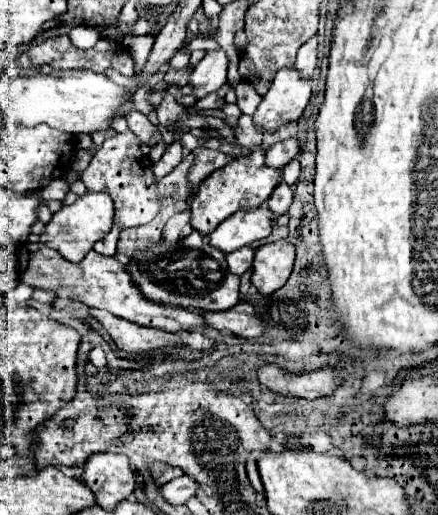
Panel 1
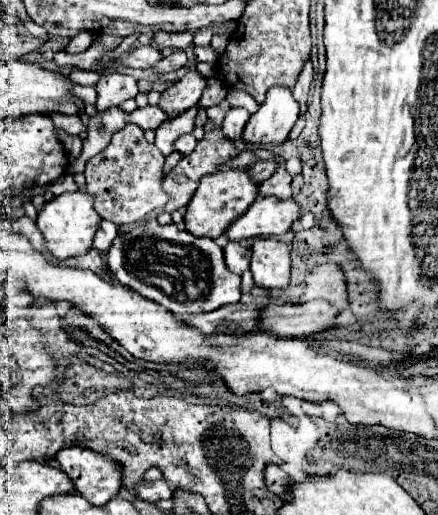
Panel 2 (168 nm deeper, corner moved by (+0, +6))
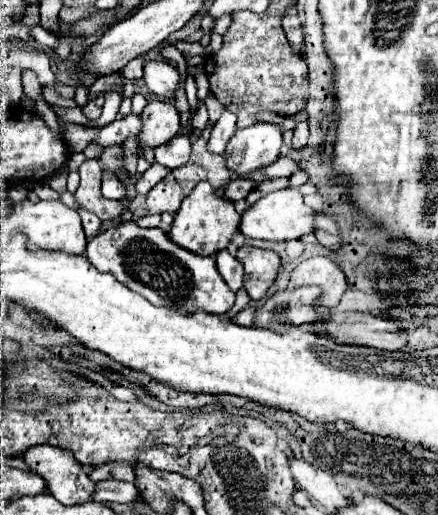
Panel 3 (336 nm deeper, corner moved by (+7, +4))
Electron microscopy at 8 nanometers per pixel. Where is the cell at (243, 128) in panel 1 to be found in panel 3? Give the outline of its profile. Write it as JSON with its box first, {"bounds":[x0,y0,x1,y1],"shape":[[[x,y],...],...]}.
{"bounds":[208,109,236,153],"shape":[[[228,109],[222,111],[222,117],[218,119],[218,123],[212,127],[212,135],[208,141],[208,151],[212,153],[224,153],[230,137],[236,133],[236,115]]]}

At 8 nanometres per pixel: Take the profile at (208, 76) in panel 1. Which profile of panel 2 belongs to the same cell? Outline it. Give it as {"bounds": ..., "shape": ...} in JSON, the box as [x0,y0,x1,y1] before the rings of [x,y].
{"bounds":[157,71,207,121],"shape":[[[191,71],[179,83],[165,89],[157,105],[159,105],[159,109],[165,111],[169,121],[177,119],[187,109],[191,109],[191,107],[195,107],[199,103],[205,85],[207,85],[207,79],[203,79],[199,73]]]}

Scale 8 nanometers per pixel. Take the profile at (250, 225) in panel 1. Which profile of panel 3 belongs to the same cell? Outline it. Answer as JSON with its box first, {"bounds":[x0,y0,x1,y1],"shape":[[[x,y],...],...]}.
{"bounds":[238,187,316,241],"shape":[[[290,187],[284,191],[268,193],[260,201],[256,201],[250,209],[246,209],[242,213],[242,221],[238,229],[244,237],[256,237],[256,239],[270,239],[270,241],[300,239],[304,233],[310,233],[314,229],[314,215],[316,211],[304,203],[298,189]]]}

